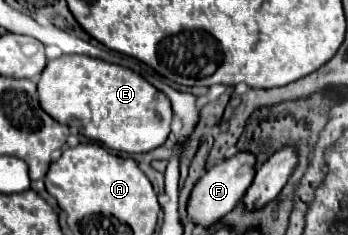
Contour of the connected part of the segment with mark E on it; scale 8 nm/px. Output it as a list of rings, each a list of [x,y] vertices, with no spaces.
[[[64,54],[50,60],[38,80],[42,108],[76,128],[82,136],[104,144],[114,152],[150,152],[162,146],[170,134],[172,104],[134,70],[82,54]]]

